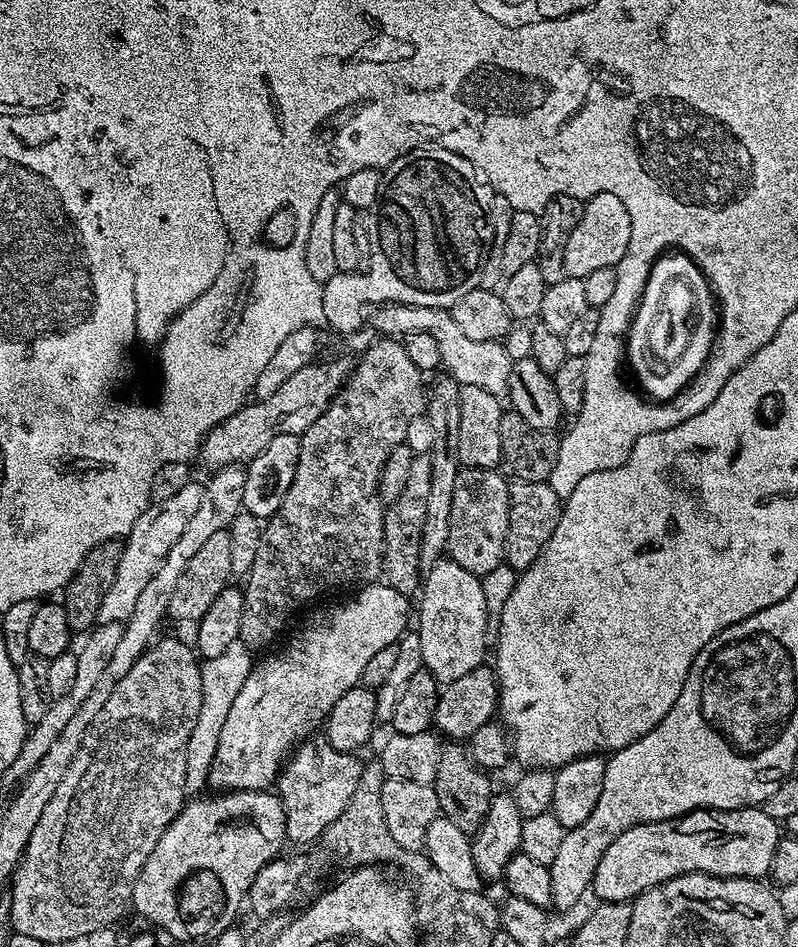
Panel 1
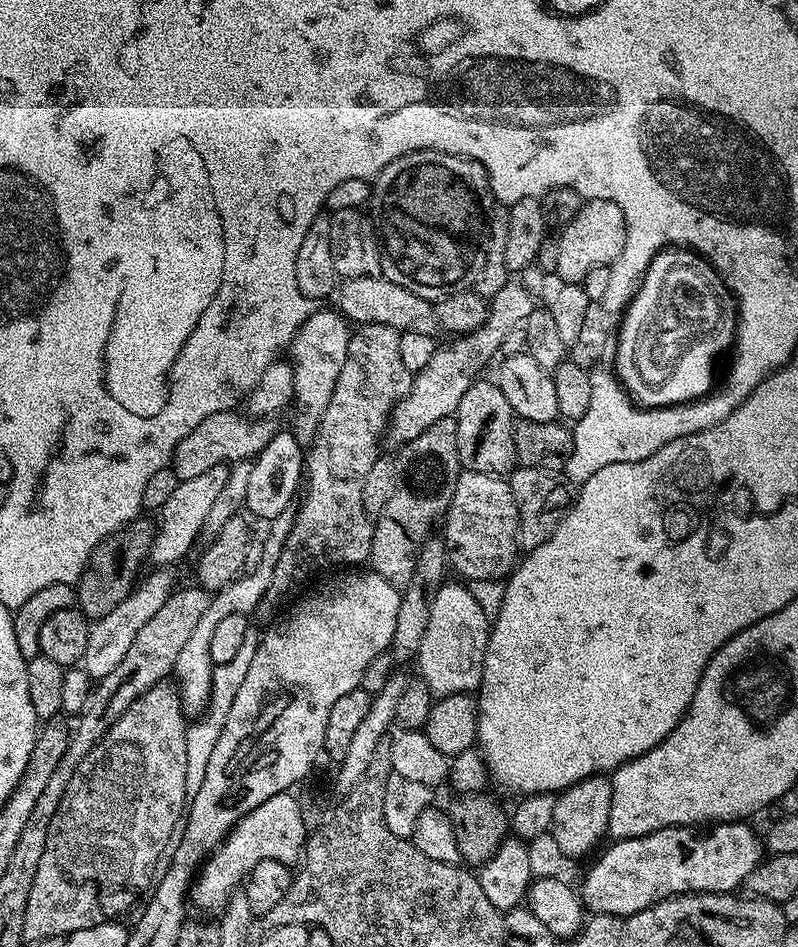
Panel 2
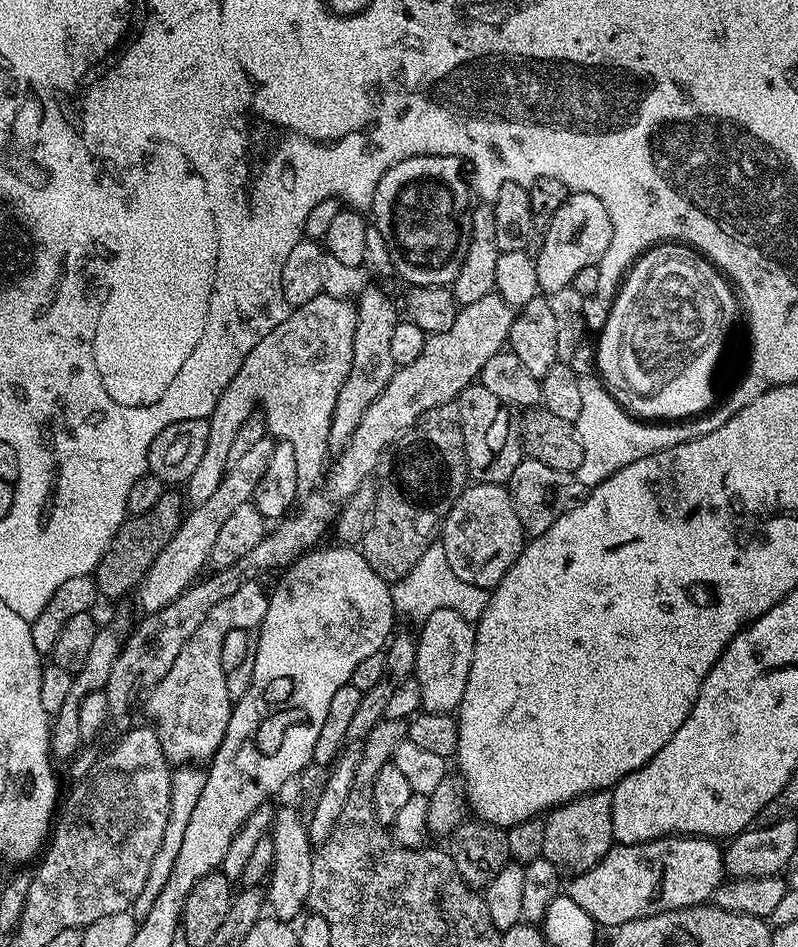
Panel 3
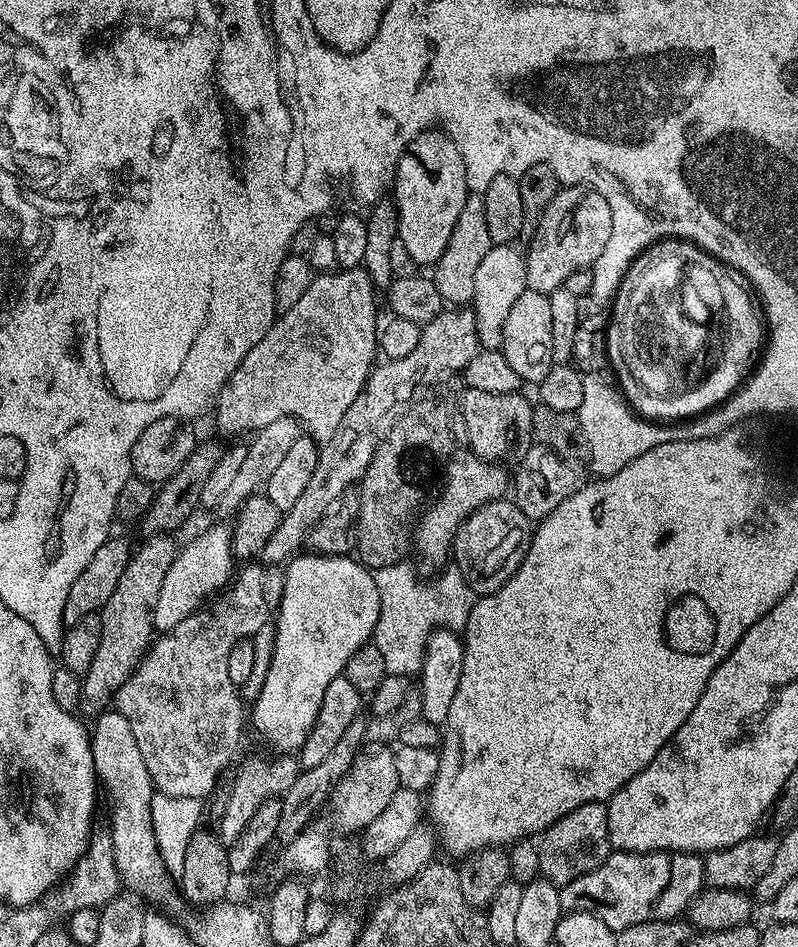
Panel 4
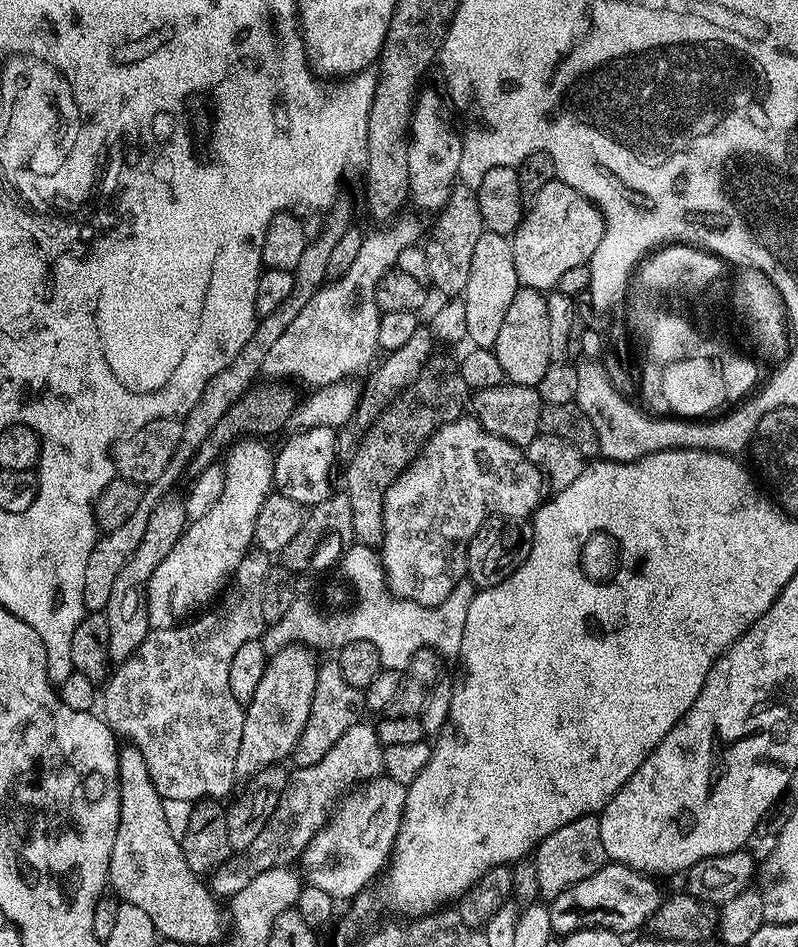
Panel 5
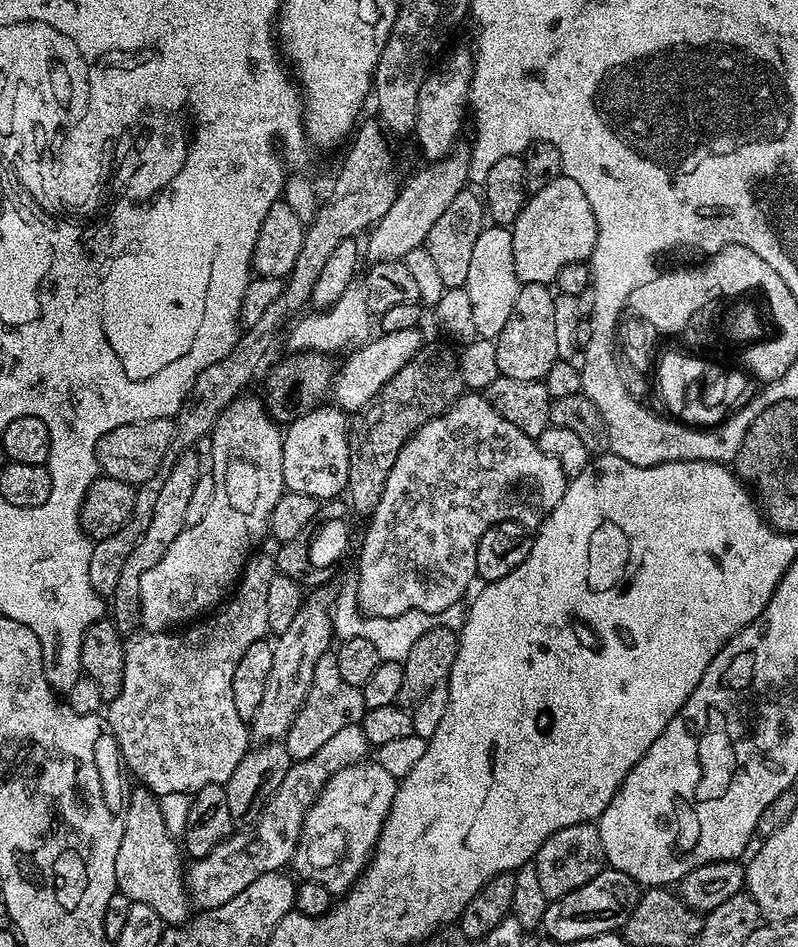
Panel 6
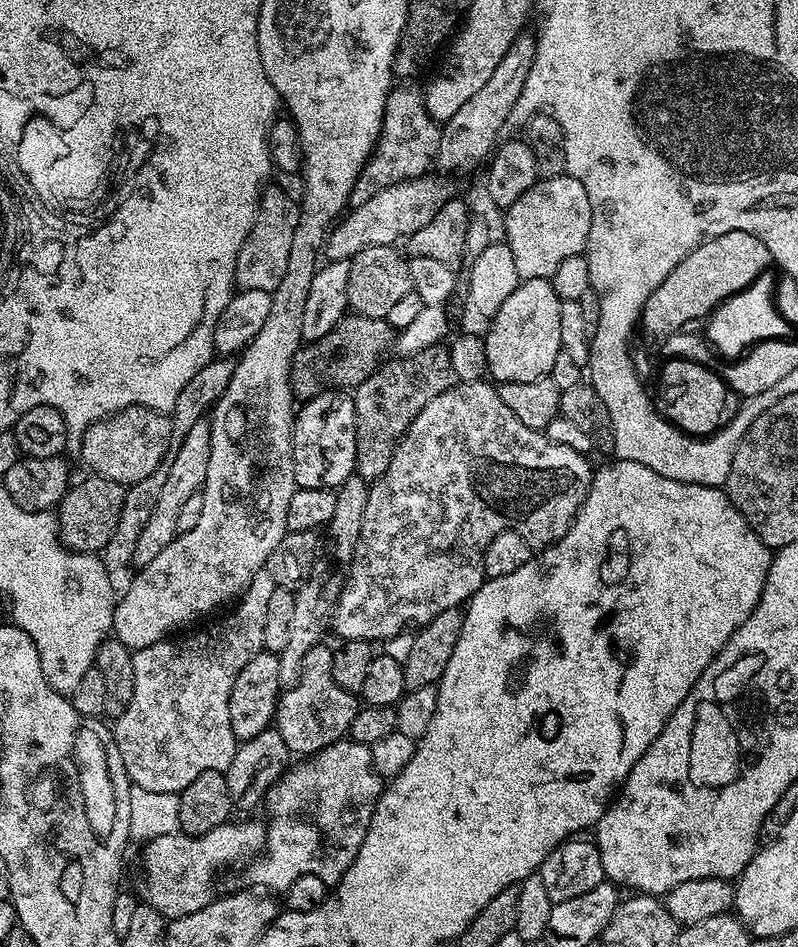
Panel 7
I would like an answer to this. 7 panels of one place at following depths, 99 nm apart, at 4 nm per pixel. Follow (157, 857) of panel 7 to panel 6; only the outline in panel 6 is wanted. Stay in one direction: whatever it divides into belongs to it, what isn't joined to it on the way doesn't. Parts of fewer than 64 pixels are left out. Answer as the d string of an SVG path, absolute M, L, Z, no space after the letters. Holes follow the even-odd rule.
M351 724L338 730L338 734L333 734L318 751L310 754L310 758L293 762L290 770L286 770L286 778L282 778L282 786L278 786L278 790L268 799L249 836L233 834L210 850L210 854L193 859L192 865L187 865L186 883L191 903L195 907L197 904L200 910L217 908L230 902L230 898L242 894L242 890L246 890L254 878L287 869L292 863L292 855L296 853L300 833L304 830L304 815L308 807L318 798L335 772L361 763L368 751L370 745L366 734L359 724Z

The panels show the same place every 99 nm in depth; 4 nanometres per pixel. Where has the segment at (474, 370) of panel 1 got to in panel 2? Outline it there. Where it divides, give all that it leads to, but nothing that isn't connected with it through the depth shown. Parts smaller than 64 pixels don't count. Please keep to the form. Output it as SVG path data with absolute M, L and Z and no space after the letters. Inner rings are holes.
M361 274L349 280L339 281L334 292L334 299L336 298L334 308L345 320L356 326L361 324L390 326L398 333L417 332L427 336L437 335L438 325L433 301L418 298L418 294L410 294L410 290L384 279L383 275L368 275Z

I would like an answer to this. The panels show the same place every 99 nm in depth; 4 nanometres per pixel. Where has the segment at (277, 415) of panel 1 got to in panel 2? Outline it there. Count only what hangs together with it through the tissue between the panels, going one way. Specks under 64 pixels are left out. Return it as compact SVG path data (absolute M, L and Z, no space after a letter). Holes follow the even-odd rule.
M236 410L210 414L210 418L202 418L202 422L194 426L191 434L176 444L170 459L170 467L182 481L198 478L198 474L206 474L206 470L212 470L219 464L234 465L240 461L251 461L264 449L266 442L274 438L278 430L278 424L275 422L272 418L251 420Z

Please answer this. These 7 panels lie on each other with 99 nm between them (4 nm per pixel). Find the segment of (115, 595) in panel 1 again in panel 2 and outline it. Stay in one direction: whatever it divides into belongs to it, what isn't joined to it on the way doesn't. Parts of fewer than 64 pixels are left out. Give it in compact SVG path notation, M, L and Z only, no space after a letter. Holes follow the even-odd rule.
M219 464L212 470L206 470L206 474L198 474L198 478L184 479L174 492L170 494L169 501L158 510L159 518L156 518L154 526L155 534L152 539L149 561L156 566L172 566L172 564L184 557L196 540L196 535L201 534L205 527L205 513L208 505L214 502L214 498L221 493L223 484L227 480L229 469Z

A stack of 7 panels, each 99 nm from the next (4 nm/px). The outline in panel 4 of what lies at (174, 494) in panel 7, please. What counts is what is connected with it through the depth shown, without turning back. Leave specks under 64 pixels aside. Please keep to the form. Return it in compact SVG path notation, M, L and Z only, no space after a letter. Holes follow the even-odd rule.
M172 534L147 537L143 541L145 544L137 547L128 557L126 570L122 570L122 578L118 578L118 590L110 594L110 602L106 602L106 606L98 613L98 654L94 654L94 663L80 681L79 711L85 712L90 718L96 718L113 707L117 690L132 677L134 669L145 659L153 643L154 606L158 606L158 594L162 594L166 570L170 570L178 551L176 539Z

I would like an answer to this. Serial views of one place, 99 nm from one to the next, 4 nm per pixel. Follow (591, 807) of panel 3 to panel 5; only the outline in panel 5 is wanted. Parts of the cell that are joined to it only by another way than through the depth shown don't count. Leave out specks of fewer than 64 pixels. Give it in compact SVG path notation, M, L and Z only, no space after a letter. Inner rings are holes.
M583 816L562 826L537 845L532 859L538 873L540 896L551 902L562 890L590 877L607 861L605 847L602 846L599 817Z

